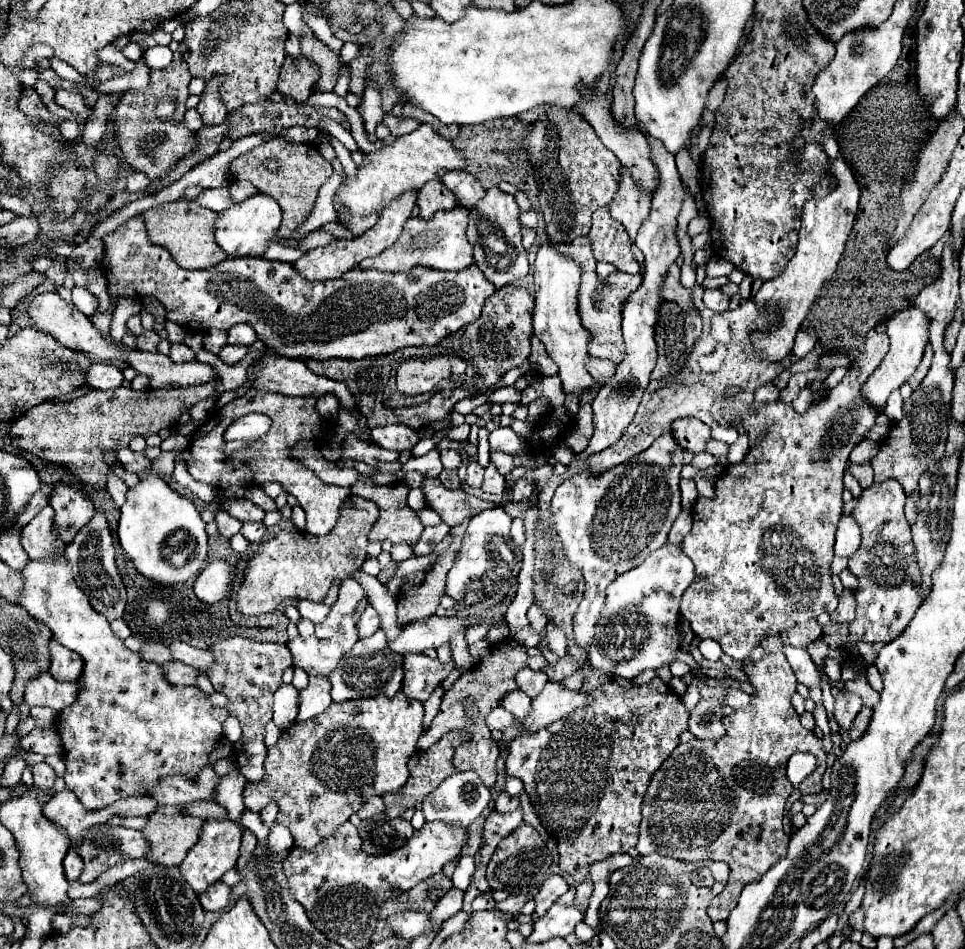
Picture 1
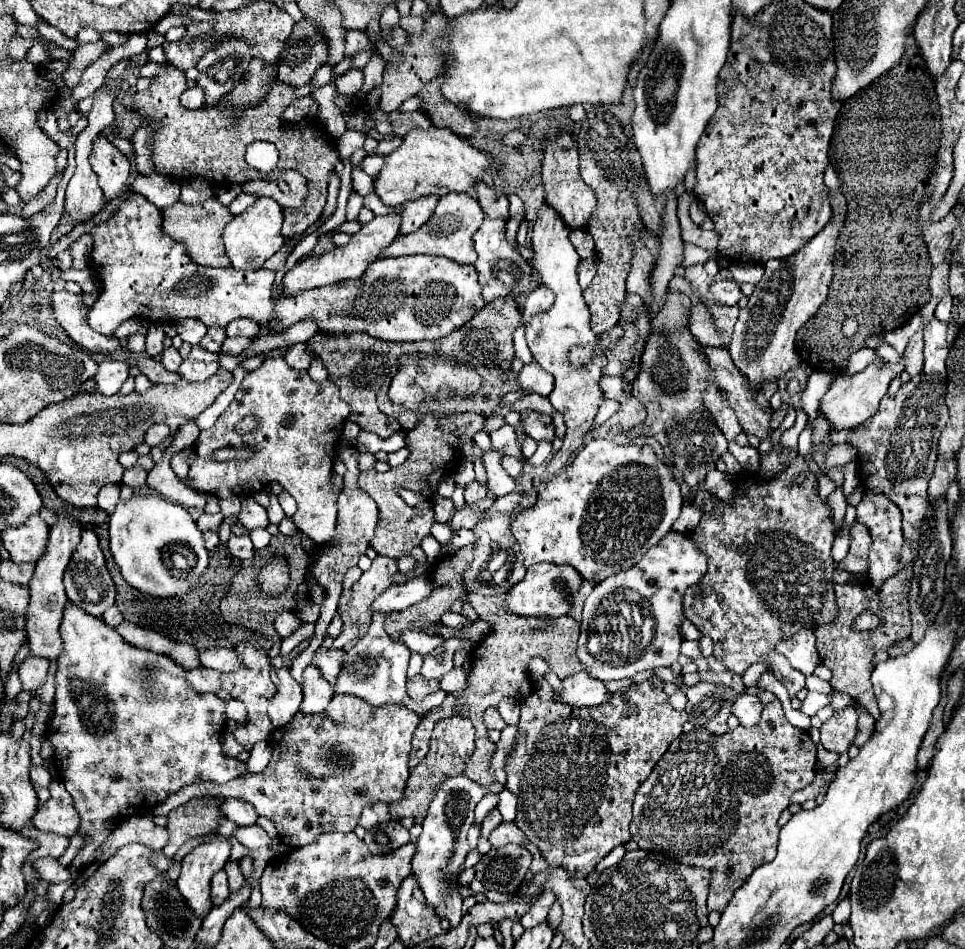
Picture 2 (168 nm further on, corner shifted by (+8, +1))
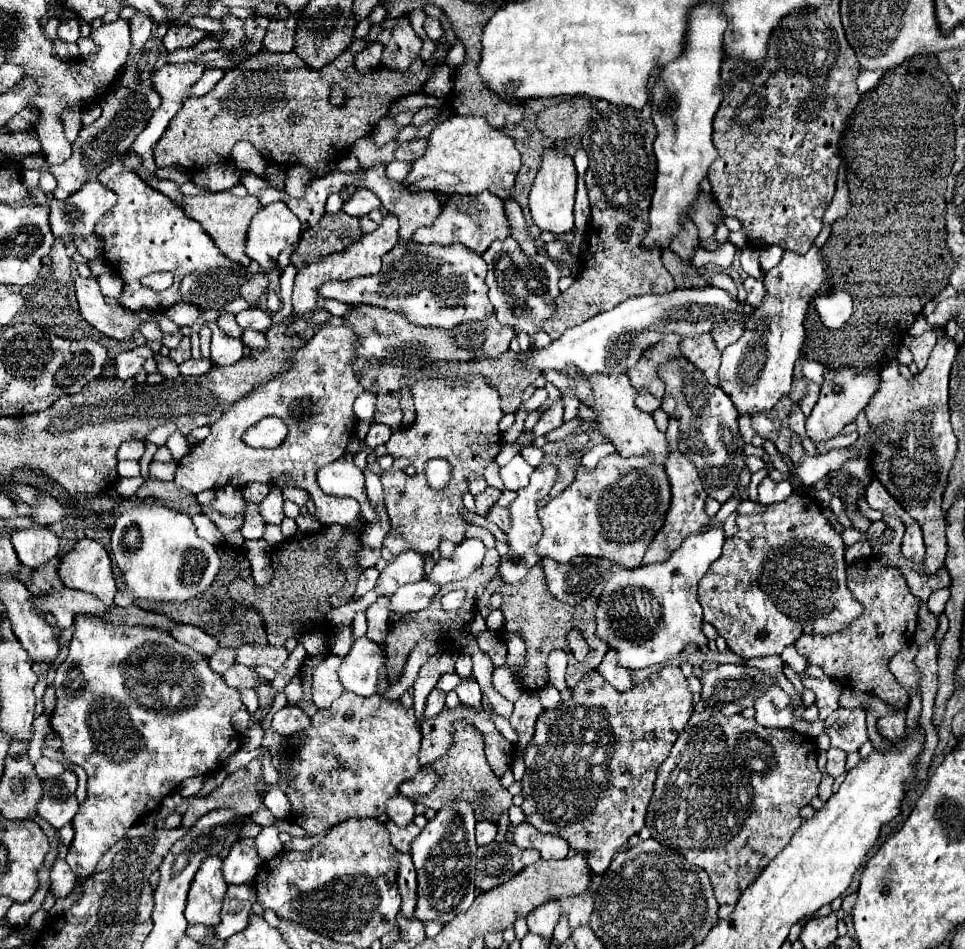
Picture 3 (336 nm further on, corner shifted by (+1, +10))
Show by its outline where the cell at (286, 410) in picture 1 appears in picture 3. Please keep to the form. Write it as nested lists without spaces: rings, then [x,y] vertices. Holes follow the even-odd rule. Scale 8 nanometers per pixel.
[[[345,325],[321,327],[303,349],[293,353],[291,365],[283,369],[279,377],[261,385],[243,401],[233,403],[233,407],[229,407],[229,411],[225,411],[211,427],[209,437],[191,447],[191,451],[179,461],[175,483],[197,495],[205,489],[225,485],[243,489],[253,481],[275,485],[281,477],[287,477],[285,487],[303,487],[309,491],[323,525],[339,523],[349,527],[359,515],[359,503],[351,497],[333,497],[323,493],[317,483],[317,469],[345,455],[347,443],[357,425],[353,403],[365,393],[365,389],[353,373],[353,361],[357,359],[355,347],[357,335],[353,329]],[[269,415],[277,415],[285,421],[289,427],[287,439],[277,449],[253,449],[243,445],[243,433]]]

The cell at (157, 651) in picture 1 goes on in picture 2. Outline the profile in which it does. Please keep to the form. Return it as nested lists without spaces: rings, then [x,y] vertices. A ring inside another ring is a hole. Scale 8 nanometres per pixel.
[[[178,644],[178,646],[174,646],[166,656],[172,658],[176,664],[184,666],[186,670],[198,666],[198,650],[194,646],[190,646],[190,644]]]

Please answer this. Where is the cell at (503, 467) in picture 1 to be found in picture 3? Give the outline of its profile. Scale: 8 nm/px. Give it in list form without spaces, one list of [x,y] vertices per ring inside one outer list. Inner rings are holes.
[[[525,447],[525,449],[521,449],[521,455],[525,457],[525,461],[531,467],[541,465],[541,461],[543,461],[543,449],[539,449],[539,447]]]

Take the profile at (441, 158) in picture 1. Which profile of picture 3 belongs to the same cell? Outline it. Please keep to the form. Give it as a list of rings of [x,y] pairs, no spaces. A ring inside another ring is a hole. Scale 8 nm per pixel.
[[[453,115],[447,121],[435,125],[433,133],[429,135],[425,157],[413,161],[413,169],[405,183],[413,185],[417,191],[441,191],[447,195],[477,195],[489,191],[501,199],[509,199],[519,167],[521,155],[513,137],[491,127],[485,117]]]

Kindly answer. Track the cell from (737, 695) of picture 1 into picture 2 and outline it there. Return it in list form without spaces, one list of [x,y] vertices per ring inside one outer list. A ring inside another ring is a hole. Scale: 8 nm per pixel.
[[[740,694],[734,700],[734,708],[732,708],[734,716],[740,720],[742,726],[754,726],[760,718],[762,712],[762,702],[758,700],[758,696],[752,694]]]

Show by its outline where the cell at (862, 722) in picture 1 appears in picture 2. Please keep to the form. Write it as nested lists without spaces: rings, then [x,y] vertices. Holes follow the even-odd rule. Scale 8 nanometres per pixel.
[[[860,710],[858,712],[858,732],[856,732],[856,738],[854,738],[854,746],[866,744],[868,738],[872,736],[872,730],[874,730],[874,718],[866,710]]]

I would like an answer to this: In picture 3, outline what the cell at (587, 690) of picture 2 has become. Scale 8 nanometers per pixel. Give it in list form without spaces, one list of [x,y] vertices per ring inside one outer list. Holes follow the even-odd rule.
[[[609,649],[607,655],[603,657],[601,665],[597,667],[597,671],[617,689],[617,691],[629,691],[635,683],[631,681],[631,671],[621,667],[617,663],[617,651],[615,649]]]

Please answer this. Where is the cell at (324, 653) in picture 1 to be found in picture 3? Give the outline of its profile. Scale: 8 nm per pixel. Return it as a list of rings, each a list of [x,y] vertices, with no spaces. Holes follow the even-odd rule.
[[[367,637],[357,639],[339,669],[343,687],[359,697],[375,695],[379,671],[385,659],[387,659],[385,645],[375,643]]]

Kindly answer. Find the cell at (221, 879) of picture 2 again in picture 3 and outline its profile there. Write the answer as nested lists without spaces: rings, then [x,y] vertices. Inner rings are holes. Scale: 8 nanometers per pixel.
[[[237,839],[227,859],[223,859],[223,875],[229,885],[241,885],[253,881],[261,869],[261,859],[253,839]]]

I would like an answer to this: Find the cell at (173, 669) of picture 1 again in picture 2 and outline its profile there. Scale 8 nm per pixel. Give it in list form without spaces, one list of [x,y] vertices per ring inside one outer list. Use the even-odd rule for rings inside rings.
[[[198,666],[198,668],[186,670],[184,678],[196,692],[216,692],[216,690],[220,690],[220,672],[216,672],[216,670]]]

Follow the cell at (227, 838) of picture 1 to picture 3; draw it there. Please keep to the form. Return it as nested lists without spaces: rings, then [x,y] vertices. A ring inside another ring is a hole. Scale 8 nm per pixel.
[[[207,857],[197,871],[185,907],[187,923],[201,923],[205,927],[219,925],[219,913],[223,905],[223,895],[227,891],[225,877],[221,873],[221,857]]]

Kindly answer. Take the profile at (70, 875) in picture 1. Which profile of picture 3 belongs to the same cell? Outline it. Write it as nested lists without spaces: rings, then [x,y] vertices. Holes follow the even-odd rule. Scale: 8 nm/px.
[[[57,859],[55,865],[53,865],[53,869],[51,869],[51,889],[49,889],[51,895],[55,899],[67,897],[73,891],[75,885],[77,885],[75,873],[69,869],[69,865],[65,863],[65,859]]]

